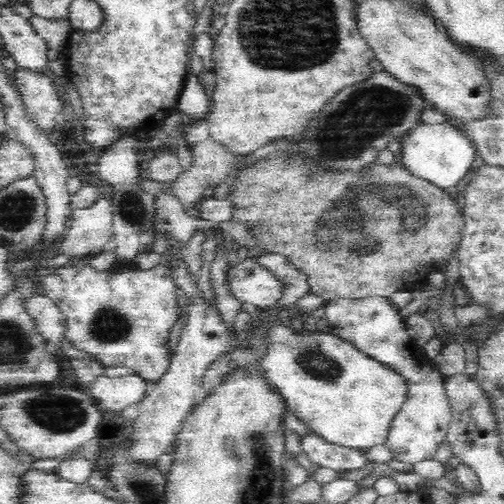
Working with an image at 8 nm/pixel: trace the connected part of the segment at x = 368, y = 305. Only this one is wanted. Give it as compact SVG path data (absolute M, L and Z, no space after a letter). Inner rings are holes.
M390 298L334 299L327 301L322 318L328 322L330 332L334 335L354 343L358 350L390 368L405 380L406 396L390 423L384 444L392 452L393 458L413 465L418 461L435 458L438 446L446 440L453 414L446 394L445 377L433 368L432 363L423 352L416 351L413 334L406 328L405 321L402 320L399 312L400 308L392 305Z

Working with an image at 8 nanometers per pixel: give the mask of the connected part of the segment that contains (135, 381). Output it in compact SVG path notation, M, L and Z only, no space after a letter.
M99 375L90 388L90 396L96 398L98 407L120 413L127 406L139 403L151 382L134 375Z

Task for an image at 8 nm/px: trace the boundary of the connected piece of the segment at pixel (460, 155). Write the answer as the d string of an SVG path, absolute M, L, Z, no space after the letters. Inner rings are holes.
M448 122L440 124L416 124L401 141L400 164L411 175L431 180L440 188L461 188L470 176L470 168L476 156L476 149L466 133Z

